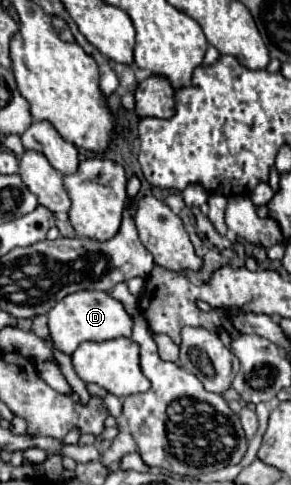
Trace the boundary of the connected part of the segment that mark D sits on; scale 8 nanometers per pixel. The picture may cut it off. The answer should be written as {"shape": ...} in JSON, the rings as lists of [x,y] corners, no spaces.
{"shape":[[[84,289],[66,295],[54,305],[54,309],[48,313],[48,327],[54,345],[62,353],[72,355],[82,341],[108,341],[116,337],[130,337],[134,321],[124,309],[124,305],[110,295],[110,291]]]}

